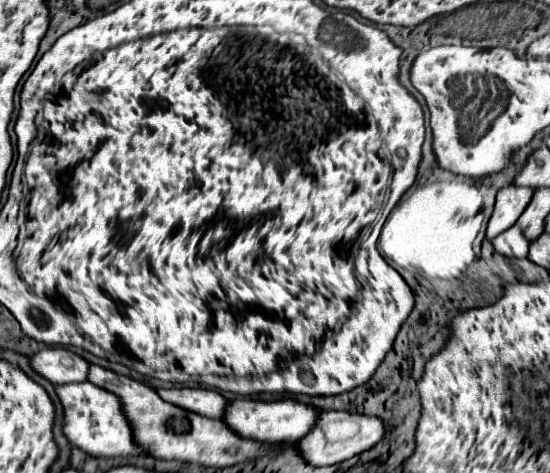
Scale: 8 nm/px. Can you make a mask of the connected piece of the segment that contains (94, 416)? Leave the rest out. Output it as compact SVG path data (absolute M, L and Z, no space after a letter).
M91 382L63 384L55 386L55 392L63 404L63 434L65 438L79 450L91 456L129 456L129 454L145 454L141 446L135 444L133 432L127 424L127 418L121 410L121 402L115 394L97 388Z

